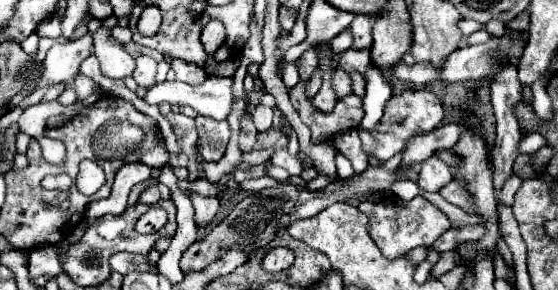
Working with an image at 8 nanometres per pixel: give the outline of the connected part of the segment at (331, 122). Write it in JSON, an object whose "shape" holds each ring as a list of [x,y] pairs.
{"shape":[[[298,83],[294,89],[290,89],[290,101],[300,113],[300,119],[310,127],[314,143],[320,137],[330,137],[330,135],[338,135],[342,131],[354,129],[362,121],[364,117],[362,99],[358,99],[356,95],[348,95],[342,101],[338,101],[332,113],[322,113],[304,95],[304,89],[306,89],[306,83]]]}

